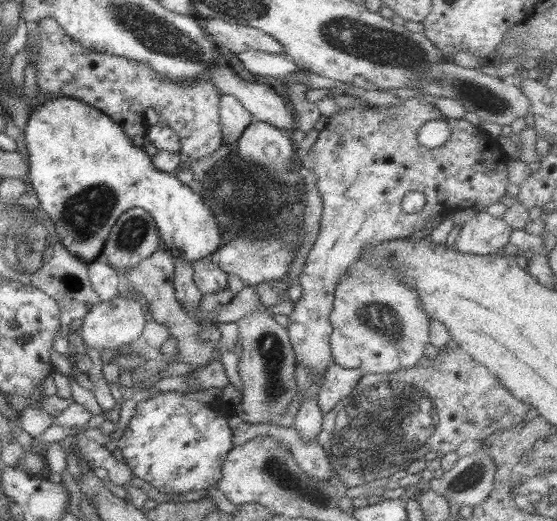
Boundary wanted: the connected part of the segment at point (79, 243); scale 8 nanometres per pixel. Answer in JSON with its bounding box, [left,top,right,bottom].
[23,96,225,265]

